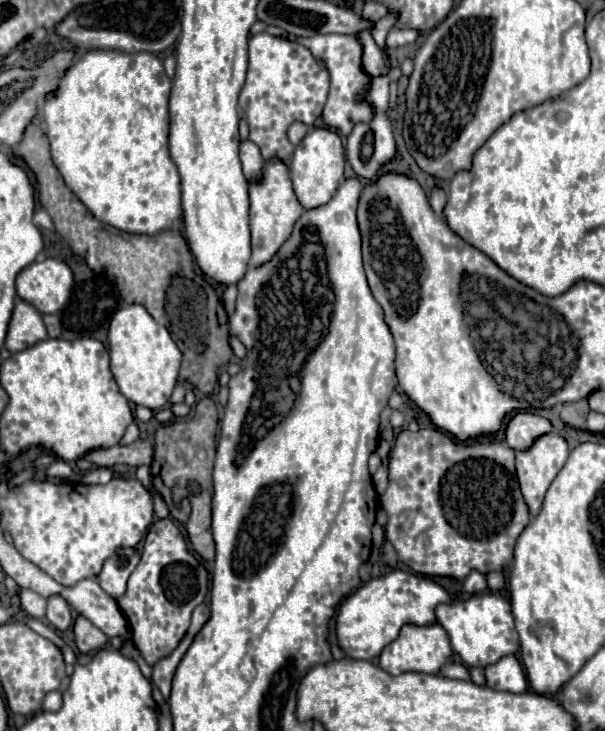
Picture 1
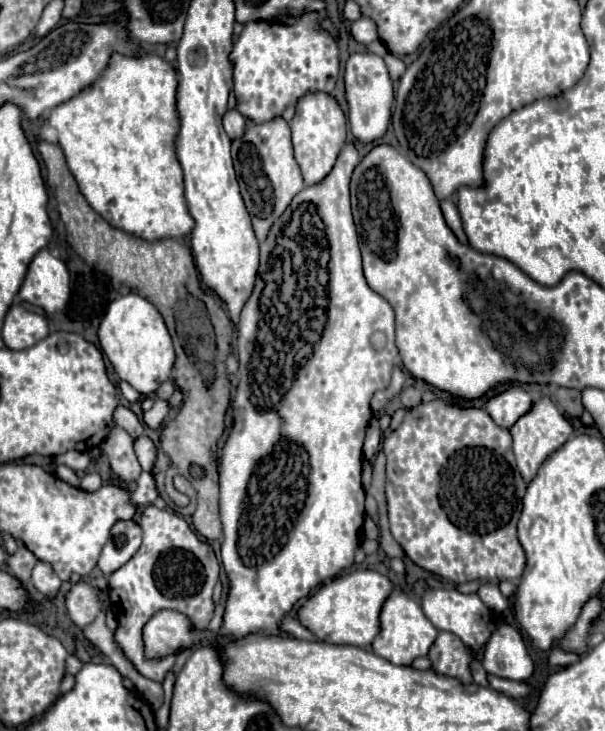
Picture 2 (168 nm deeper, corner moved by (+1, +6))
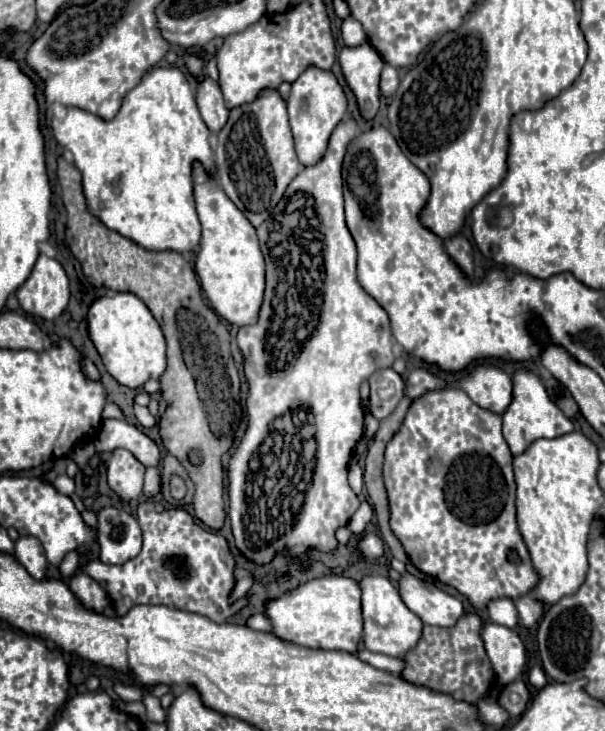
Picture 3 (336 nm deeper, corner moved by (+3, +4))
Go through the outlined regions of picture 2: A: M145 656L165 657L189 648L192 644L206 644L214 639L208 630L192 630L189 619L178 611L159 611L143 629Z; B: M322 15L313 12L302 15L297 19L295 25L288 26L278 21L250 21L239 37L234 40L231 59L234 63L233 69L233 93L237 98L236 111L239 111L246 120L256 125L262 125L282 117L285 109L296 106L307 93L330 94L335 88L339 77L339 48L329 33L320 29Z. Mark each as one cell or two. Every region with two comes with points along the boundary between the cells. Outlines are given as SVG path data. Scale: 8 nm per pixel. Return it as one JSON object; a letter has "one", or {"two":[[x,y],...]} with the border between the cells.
{"A":"one","B":"one"}

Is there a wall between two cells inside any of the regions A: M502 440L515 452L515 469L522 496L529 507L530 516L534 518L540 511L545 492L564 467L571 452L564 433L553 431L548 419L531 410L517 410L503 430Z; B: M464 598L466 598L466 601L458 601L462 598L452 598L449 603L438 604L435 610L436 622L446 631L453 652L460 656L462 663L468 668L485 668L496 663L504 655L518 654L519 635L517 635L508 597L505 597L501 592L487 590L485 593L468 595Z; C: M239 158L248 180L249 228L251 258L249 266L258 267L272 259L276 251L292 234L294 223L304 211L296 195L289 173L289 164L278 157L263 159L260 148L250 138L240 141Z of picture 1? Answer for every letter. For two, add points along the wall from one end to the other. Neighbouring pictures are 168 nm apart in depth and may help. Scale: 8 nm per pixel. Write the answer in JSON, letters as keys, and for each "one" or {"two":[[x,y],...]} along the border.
{"A":{"two":[[553,431],[540,434],[527,448],[514,451]]},"B":"one","C":{"two":[[265,159],[260,167],[260,174],[248,180]]}}

